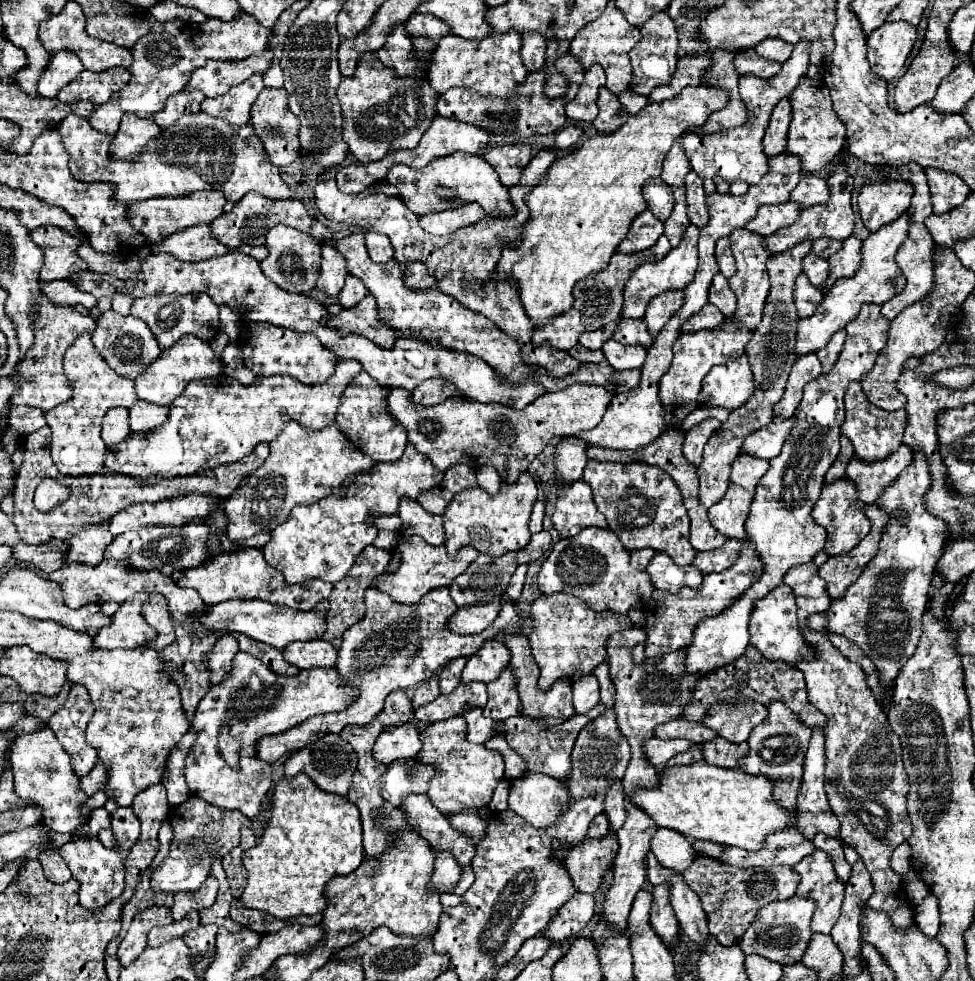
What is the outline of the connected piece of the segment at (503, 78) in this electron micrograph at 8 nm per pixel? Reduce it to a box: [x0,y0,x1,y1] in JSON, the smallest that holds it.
[429,30,527,100]

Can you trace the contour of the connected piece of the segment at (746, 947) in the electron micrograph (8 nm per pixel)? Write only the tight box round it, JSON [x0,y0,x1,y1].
[739,896,815,964]

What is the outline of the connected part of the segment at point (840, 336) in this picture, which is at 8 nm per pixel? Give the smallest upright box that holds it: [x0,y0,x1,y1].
[817,330,847,374]

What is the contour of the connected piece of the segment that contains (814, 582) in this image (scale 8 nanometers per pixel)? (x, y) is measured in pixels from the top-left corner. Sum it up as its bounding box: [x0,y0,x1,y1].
[783,562,913,932]

